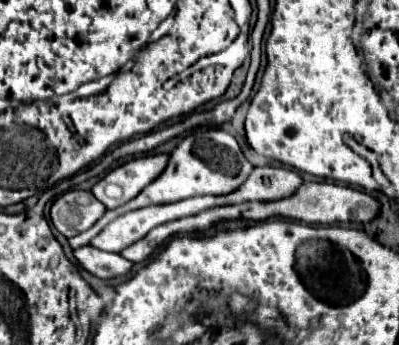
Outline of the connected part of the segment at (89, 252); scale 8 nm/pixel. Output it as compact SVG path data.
M94 246L76 248L74 258L78 260L78 264L84 270L88 270L90 274L94 274L96 278L102 278L102 280L114 278L114 276L124 276L132 268L132 262L128 262L120 254L108 254Z

